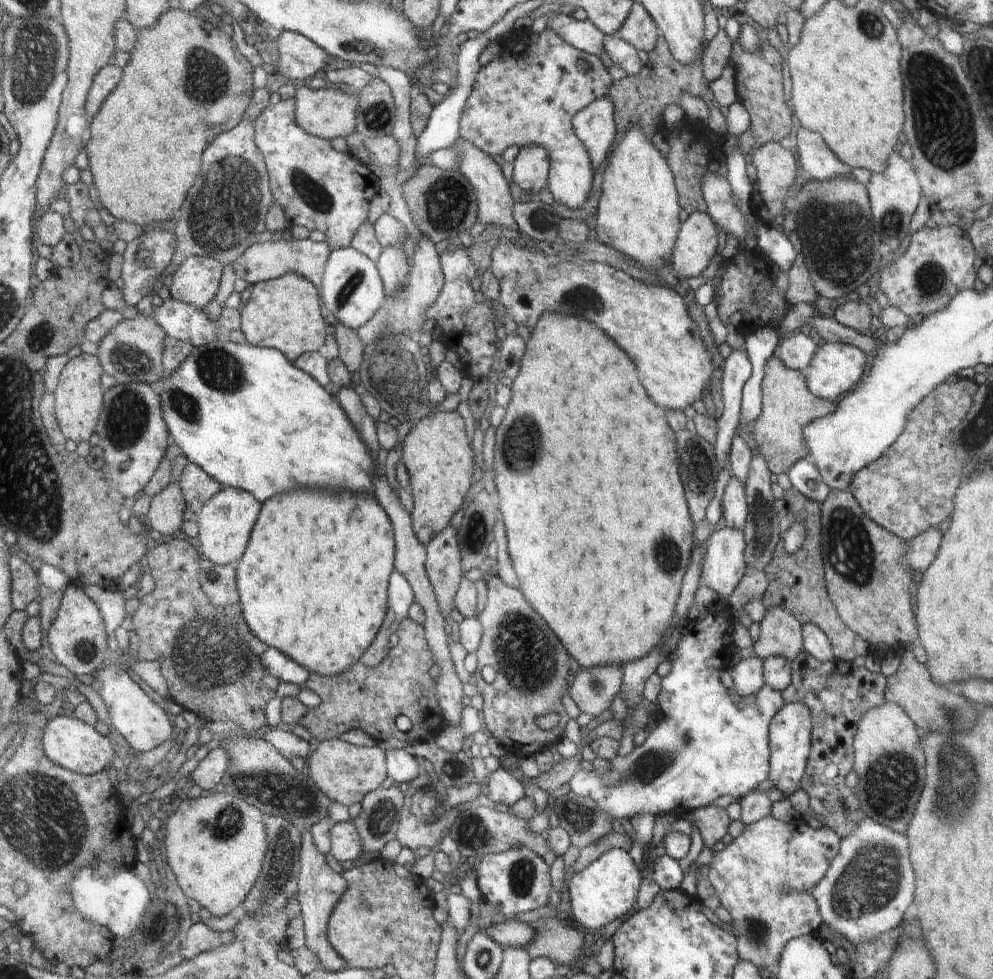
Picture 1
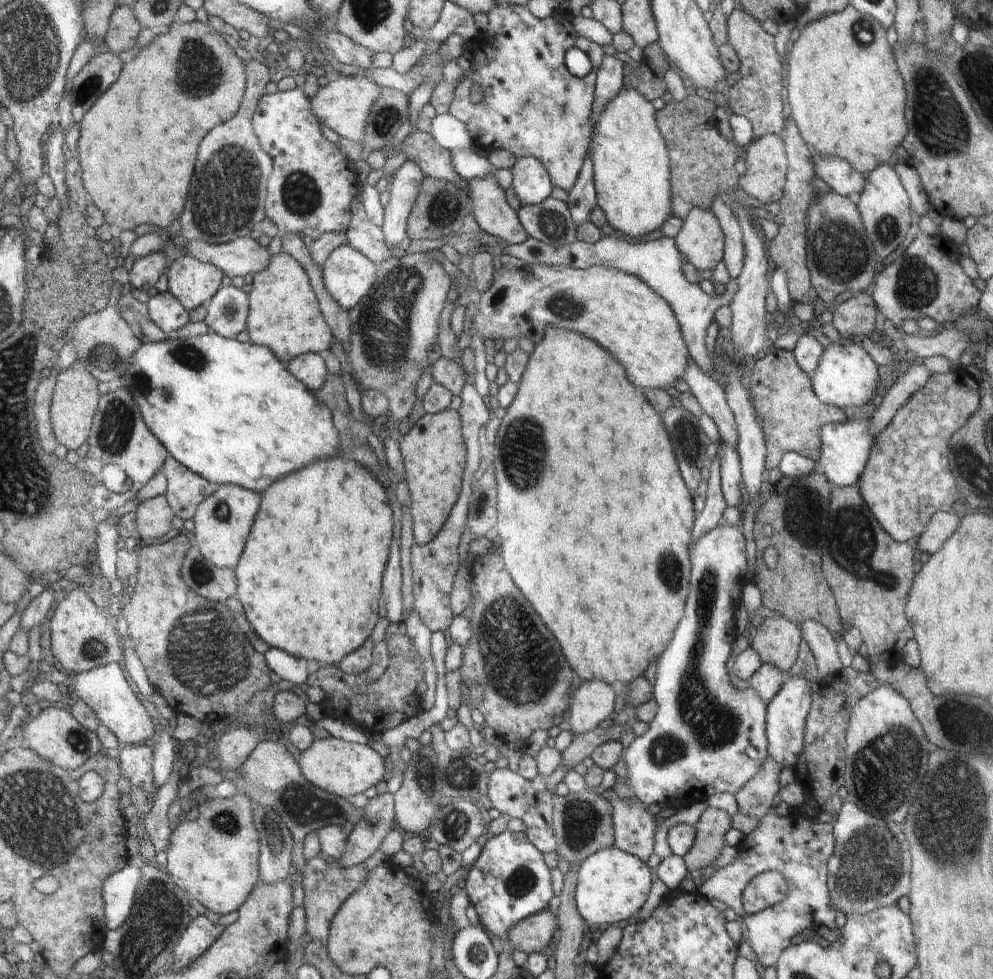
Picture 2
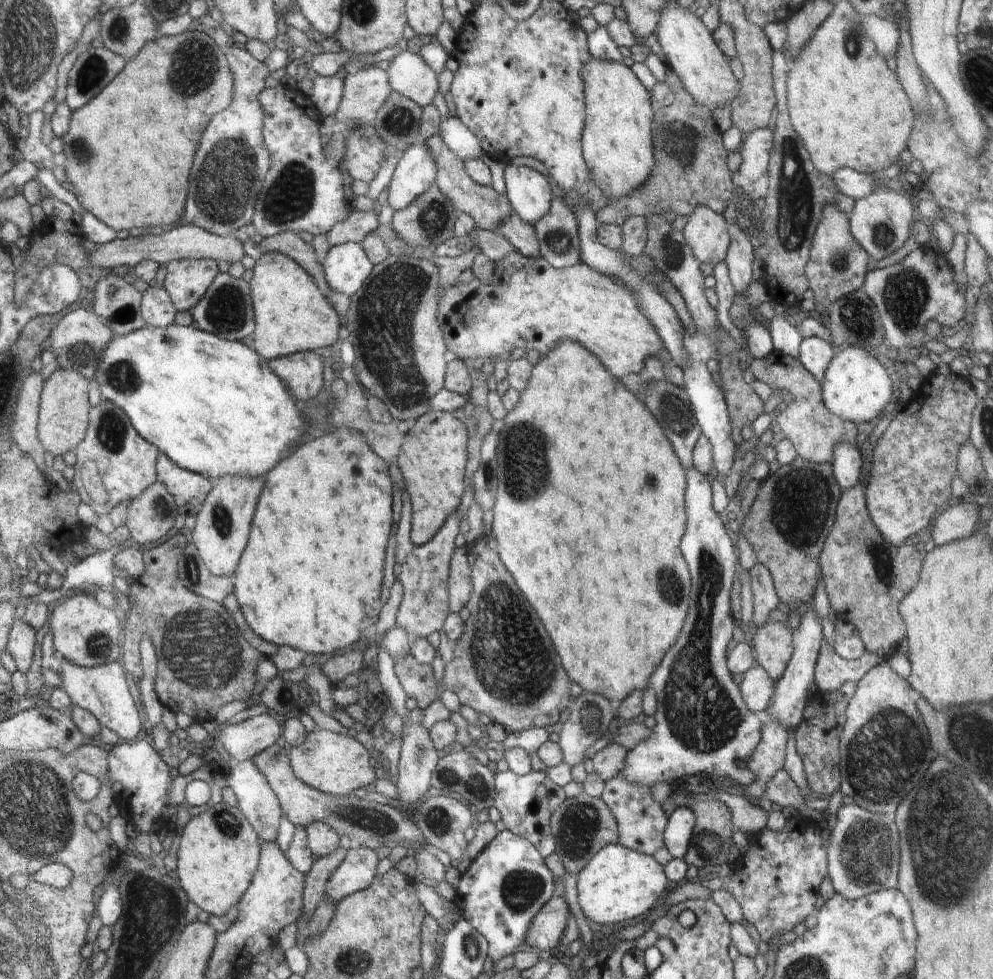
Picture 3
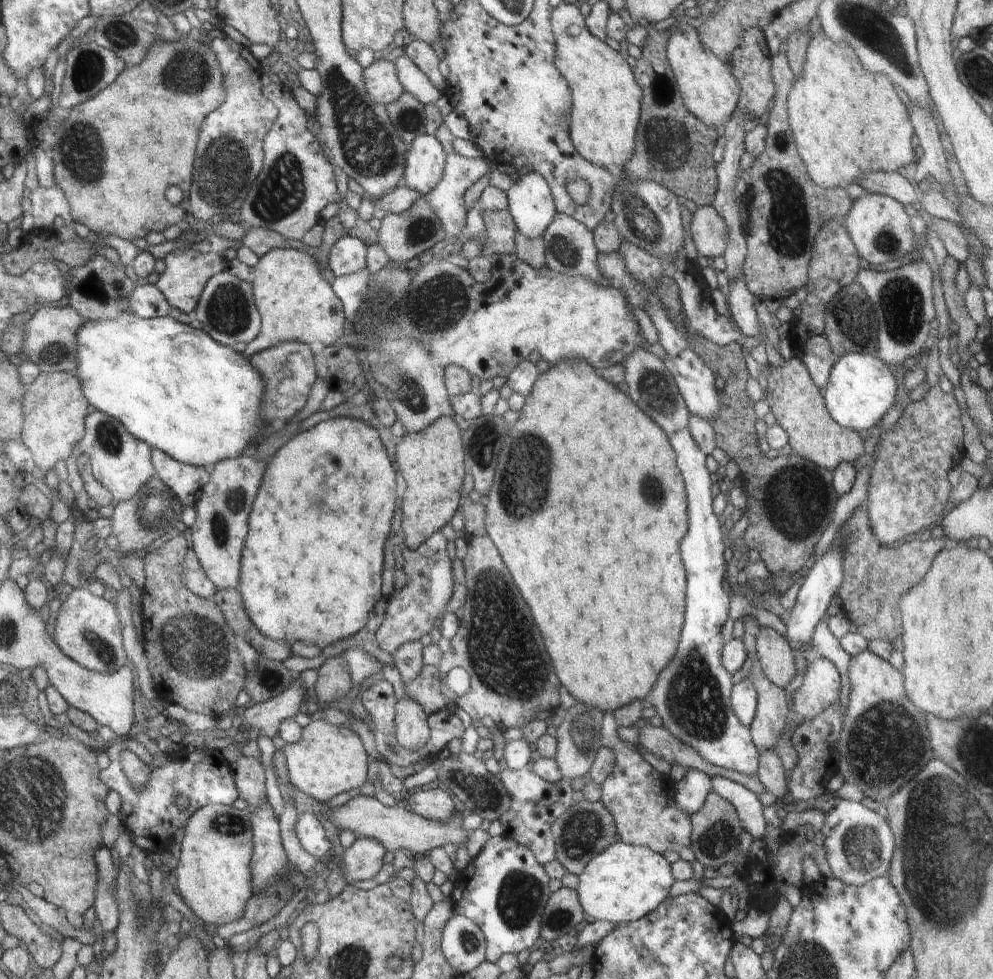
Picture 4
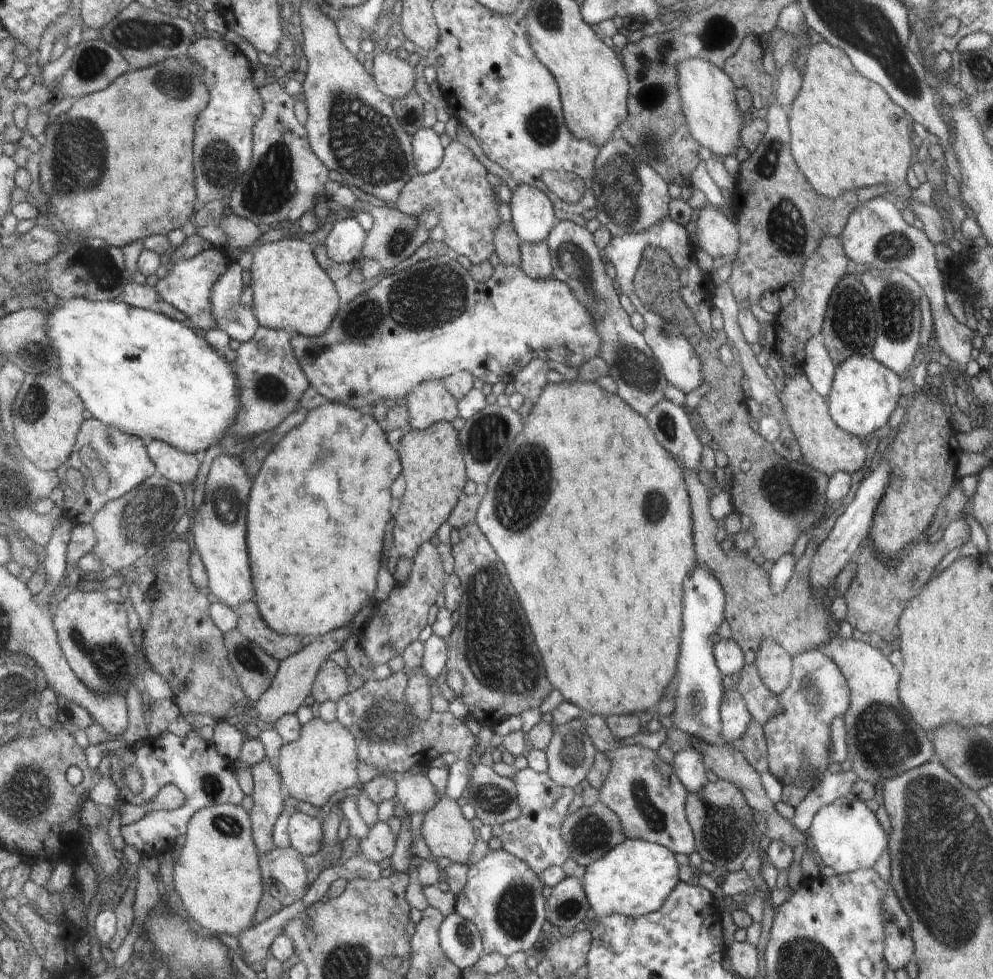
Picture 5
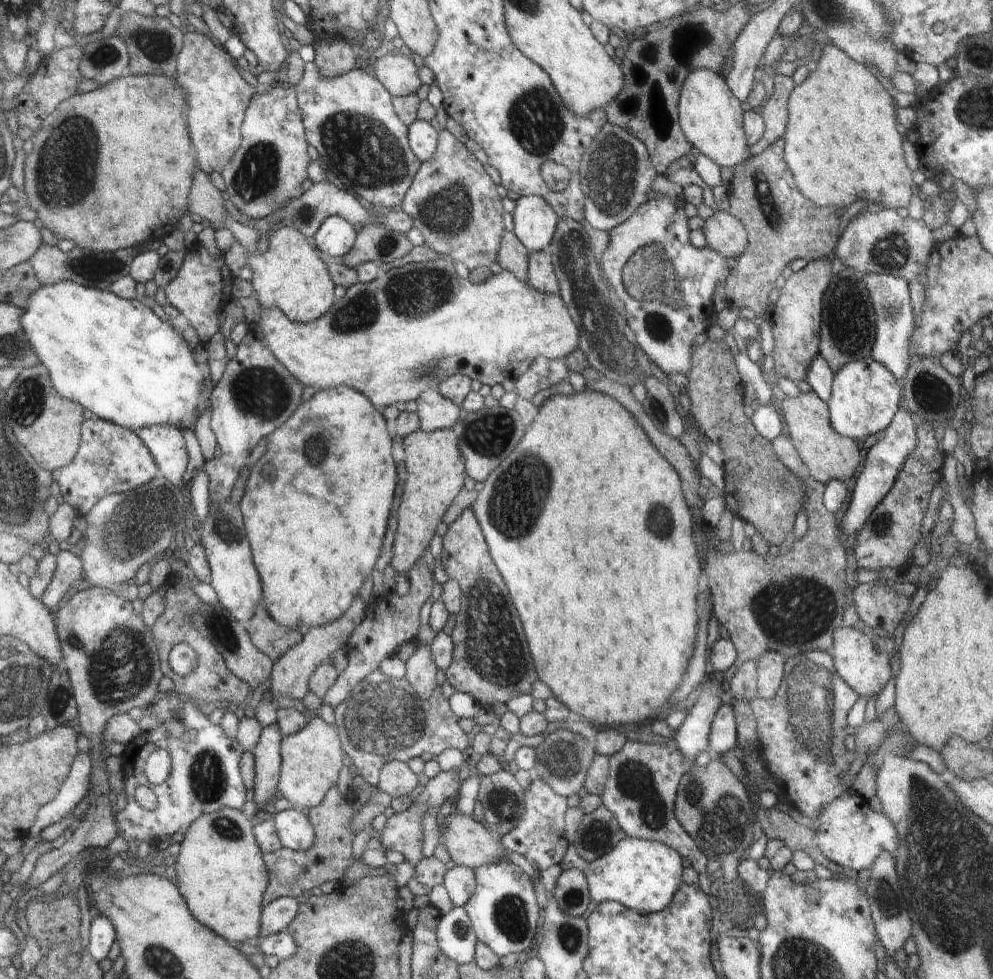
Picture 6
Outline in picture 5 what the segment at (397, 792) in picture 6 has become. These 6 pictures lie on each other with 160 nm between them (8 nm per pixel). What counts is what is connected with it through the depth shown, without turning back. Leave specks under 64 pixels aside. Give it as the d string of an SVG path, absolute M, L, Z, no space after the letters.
M409 772L389 774L397 784L395 801L409 814L427 813L439 801L436 787L424 775L412 776Z

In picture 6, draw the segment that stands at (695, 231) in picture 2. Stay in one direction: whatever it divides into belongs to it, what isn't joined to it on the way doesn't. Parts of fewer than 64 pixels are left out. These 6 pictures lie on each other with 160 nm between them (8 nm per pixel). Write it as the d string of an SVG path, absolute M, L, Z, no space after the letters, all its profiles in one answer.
M714 210L712 216L701 221L706 244L725 259L740 257L748 244L748 228L741 219L729 212Z

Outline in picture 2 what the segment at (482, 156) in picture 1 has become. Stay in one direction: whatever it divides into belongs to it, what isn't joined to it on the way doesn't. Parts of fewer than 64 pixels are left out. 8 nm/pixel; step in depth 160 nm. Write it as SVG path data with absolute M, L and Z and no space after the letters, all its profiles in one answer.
M494 173L466 182L469 197L473 199L472 215L485 235L501 238L510 245L524 242L527 232L520 224L517 211L508 205L505 190Z

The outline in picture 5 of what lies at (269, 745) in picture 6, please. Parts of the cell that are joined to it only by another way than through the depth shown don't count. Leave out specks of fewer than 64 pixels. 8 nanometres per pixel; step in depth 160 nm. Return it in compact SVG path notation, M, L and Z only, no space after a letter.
M267 757L249 768L254 782L251 796L254 805L250 814L253 817L254 842L257 850L265 855L276 848L273 843L273 830L277 818L281 816L281 784L275 768Z

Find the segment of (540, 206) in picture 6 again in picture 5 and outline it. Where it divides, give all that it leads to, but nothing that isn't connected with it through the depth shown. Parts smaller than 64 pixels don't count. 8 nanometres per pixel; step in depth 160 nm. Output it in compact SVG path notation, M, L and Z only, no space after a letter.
M527 184L518 185L509 202L512 224L524 243L542 242L556 224L557 213L544 191Z

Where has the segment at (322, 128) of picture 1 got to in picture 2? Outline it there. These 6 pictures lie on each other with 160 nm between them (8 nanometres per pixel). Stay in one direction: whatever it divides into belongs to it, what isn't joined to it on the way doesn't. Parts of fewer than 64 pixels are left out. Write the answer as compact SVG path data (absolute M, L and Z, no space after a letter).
M363 72L357 76L341 74L336 80L330 81L326 86L320 87L317 94L310 101L310 106L314 116L332 128L336 134L348 138L348 140L358 140L365 136L366 121L373 102L377 100L380 88L374 84Z

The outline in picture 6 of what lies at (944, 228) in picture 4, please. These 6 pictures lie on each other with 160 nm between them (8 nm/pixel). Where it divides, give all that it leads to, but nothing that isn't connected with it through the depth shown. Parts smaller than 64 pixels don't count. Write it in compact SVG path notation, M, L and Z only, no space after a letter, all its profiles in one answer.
M822 45L819 47L817 58L811 64L811 73L800 84L795 85L794 90L790 93L787 107L789 108L789 119L783 138L785 140L785 161L790 170L794 174L795 182L801 193L822 207L838 208L841 206L850 206L859 198L869 200L870 207L868 209L876 209L886 207L887 209L902 210L902 207L908 206L912 194L916 191L915 184L912 180L912 172L906 166L906 132L902 126L902 122L898 121L898 98L894 98L894 94L890 94L890 90L886 89L886 82L882 82L882 78L878 78L878 74L873 74L867 66L856 62L850 58L849 54L840 50L836 45Z

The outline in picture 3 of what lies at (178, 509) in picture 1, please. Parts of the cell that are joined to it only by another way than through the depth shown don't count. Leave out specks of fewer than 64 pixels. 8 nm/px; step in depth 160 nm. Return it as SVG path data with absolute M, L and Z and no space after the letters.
M153 482L144 493L132 499L128 508L126 526L130 530L130 543L139 546L166 538L178 522L174 497L162 482Z

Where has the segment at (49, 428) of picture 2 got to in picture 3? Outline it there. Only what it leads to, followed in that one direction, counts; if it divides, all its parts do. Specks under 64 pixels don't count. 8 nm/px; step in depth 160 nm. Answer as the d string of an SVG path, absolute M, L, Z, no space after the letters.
M32 372L23 380L15 407L15 419L11 426L11 435L15 443L22 452L34 458L40 470L45 468L45 448L38 440L39 410L44 384L45 380L40 372Z

